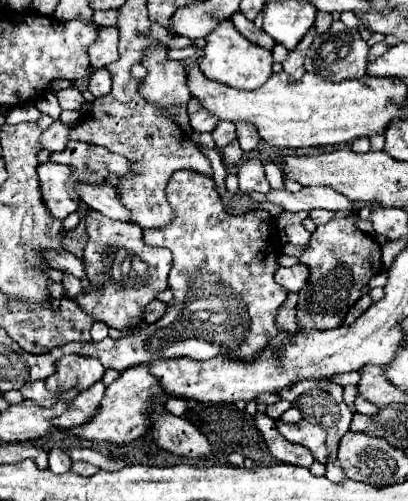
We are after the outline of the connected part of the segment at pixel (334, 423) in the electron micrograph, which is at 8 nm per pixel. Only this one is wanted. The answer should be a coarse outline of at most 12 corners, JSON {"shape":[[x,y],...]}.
{"shape":[[330,378],[278,392],[302,418],[328,432],[326,478],[348,476],[336,458],[352,410]]}

